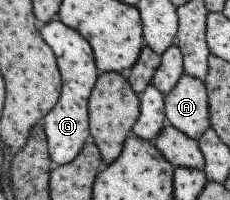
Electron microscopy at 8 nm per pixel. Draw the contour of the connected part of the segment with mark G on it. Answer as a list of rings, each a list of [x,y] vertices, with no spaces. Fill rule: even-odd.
[[[59,19],[40,24],[40,32],[47,45],[56,55],[56,62],[62,75],[62,90],[55,107],[41,120],[44,127],[50,158],[55,165],[73,161],[83,146],[91,139],[88,120],[88,99],[97,81],[99,71],[92,47],[82,33],[65,25]]]

